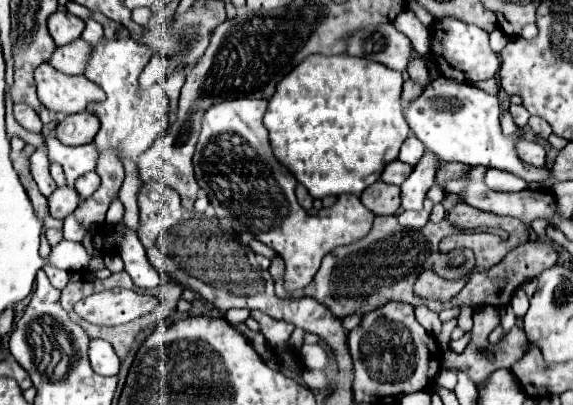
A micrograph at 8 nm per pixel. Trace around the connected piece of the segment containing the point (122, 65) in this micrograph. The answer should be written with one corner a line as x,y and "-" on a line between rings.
101,38
97,44
93,44
93,50
91,50
91,56
89,56
89,62
83,74
105,92
105,100
91,102
87,106
87,112
95,114
101,120
101,130
95,136
97,148
101,152
95,172
101,176
101,186
91,198
83,200
75,210
75,218
87,230
91,226
105,222
105,212
123,184
123,164
117,158
117,146
121,144
125,136
131,134
139,116
143,114
143,98
139,94
139,76
143,68
149,64
151,56
153,56
153,50
149,50
149,46
137,44
133,38
121,38
121,40

